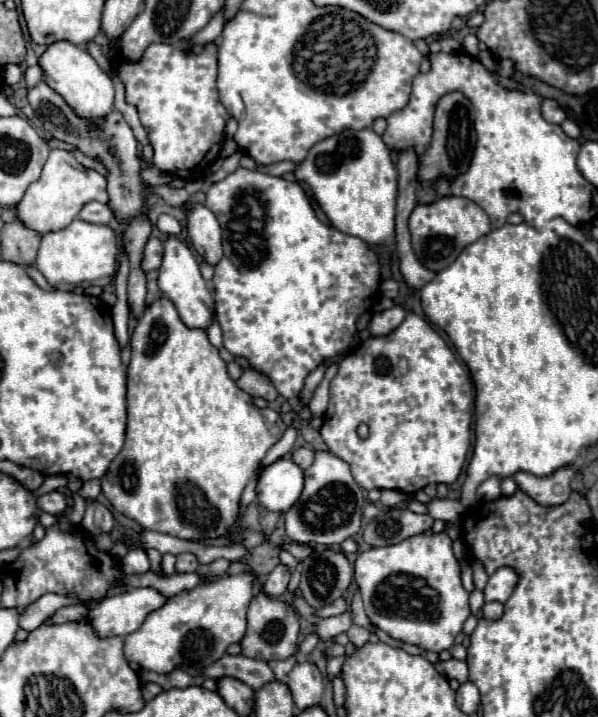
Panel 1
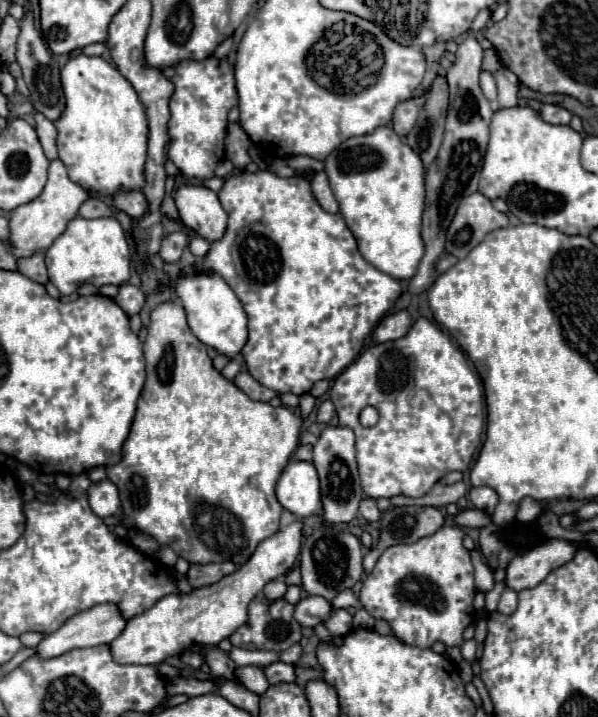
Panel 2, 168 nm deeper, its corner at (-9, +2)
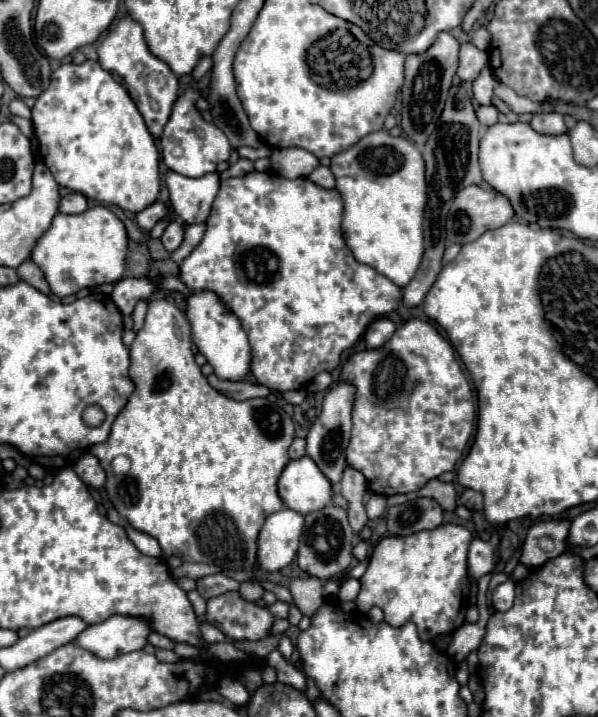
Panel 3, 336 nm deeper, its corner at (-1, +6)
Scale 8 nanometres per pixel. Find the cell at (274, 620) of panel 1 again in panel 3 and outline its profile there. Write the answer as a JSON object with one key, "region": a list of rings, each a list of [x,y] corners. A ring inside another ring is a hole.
{"region":[[[229,591],[207,601],[207,621],[231,641],[259,641],[271,637],[275,617],[269,607],[245,601],[239,591]]]}

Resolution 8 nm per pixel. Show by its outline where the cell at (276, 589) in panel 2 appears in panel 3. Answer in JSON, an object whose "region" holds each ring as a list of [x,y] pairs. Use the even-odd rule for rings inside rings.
{"region":[[[245,581],[245,583],[241,583],[239,593],[241,593],[243,599],[247,599],[247,601],[259,601],[259,599],[263,597],[265,589],[263,589],[257,581]]]}

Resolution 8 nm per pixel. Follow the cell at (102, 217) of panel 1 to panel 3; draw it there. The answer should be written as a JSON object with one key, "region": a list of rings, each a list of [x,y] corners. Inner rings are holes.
{"region":[[[69,193],[61,199],[61,205],[59,205],[59,211],[61,213],[83,213],[87,211],[87,197],[81,195],[81,193]]]}

